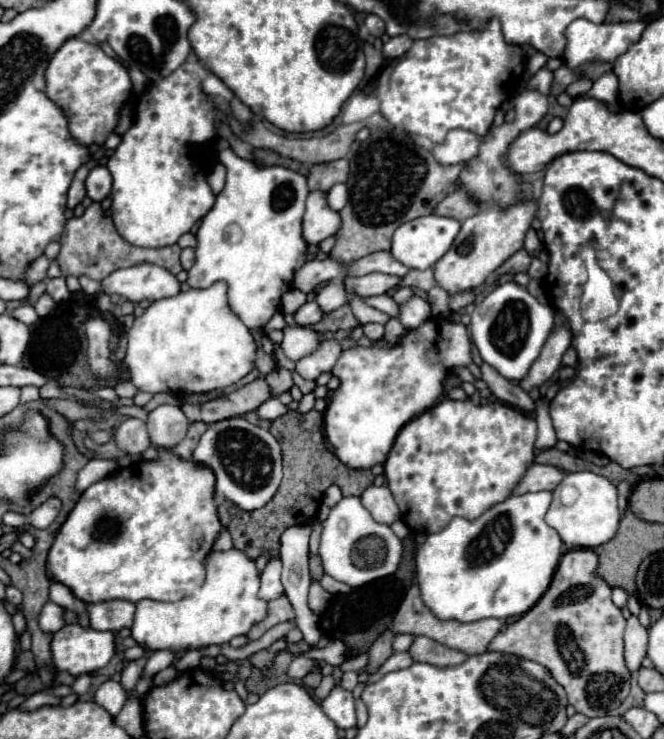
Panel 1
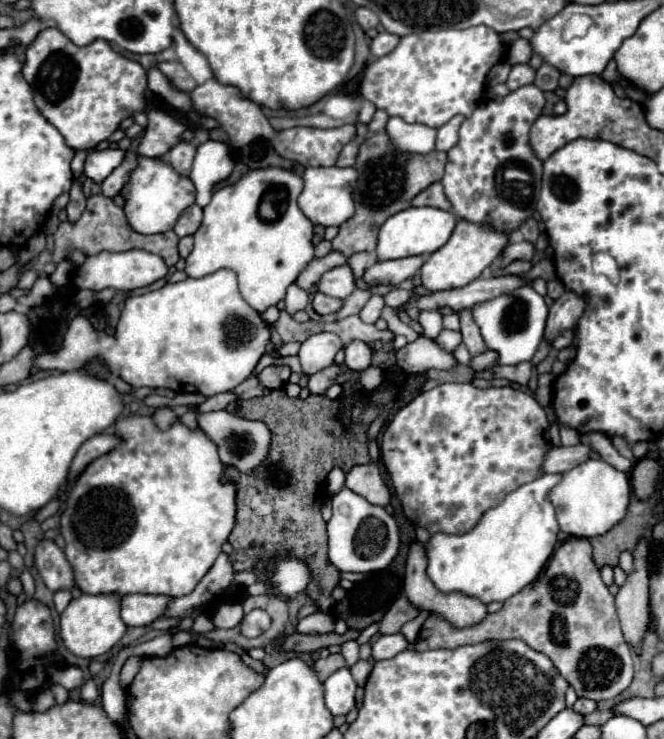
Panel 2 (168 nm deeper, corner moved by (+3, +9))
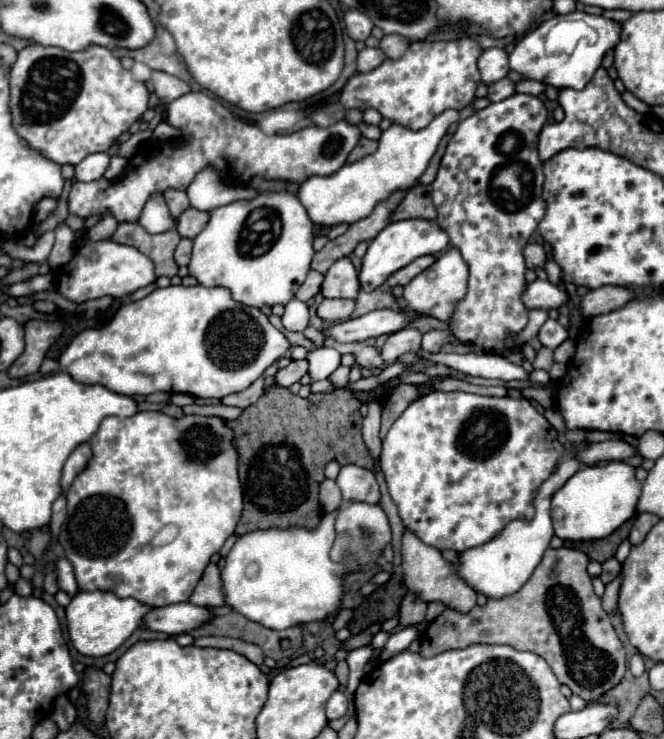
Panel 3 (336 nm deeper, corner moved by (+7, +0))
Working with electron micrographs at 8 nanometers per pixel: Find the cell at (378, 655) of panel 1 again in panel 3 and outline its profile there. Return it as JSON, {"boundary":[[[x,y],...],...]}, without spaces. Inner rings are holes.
{"boundary":[[[407,593],[405,599],[401,601],[401,609],[399,609],[399,617],[401,617],[401,625],[415,625],[425,621],[425,613],[427,613],[427,603],[419,599],[417,593]]]}

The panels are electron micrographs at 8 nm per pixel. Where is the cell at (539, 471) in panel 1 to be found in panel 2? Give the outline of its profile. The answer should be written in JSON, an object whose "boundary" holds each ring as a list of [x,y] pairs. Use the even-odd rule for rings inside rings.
{"boundary":[[[577,444],[577,446],[569,446],[569,448],[565,448],[565,446],[551,448],[543,460],[543,474],[563,474],[563,472],[575,468],[577,464],[581,464],[583,460],[587,460],[589,452],[591,452],[591,448],[585,444]]]}

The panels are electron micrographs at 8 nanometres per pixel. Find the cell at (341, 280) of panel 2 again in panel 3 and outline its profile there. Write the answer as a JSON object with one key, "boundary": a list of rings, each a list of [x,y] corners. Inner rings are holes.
{"boundary":[[[343,257],[331,265],[331,269],[325,275],[321,293],[327,299],[355,299],[357,297],[359,279],[349,257]]]}

